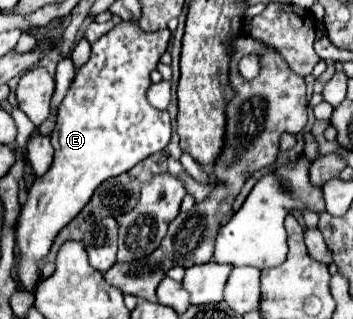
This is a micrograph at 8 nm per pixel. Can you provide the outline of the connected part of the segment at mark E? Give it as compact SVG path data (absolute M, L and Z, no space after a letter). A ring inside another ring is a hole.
M121 22L113 30L109 30L105 36L101 36L97 42L91 44L91 58L87 64L79 70L79 74L73 78L73 84L65 96L65 100L59 106L57 124L53 132L55 142L55 160L47 174L35 180L35 184L29 190L29 198L21 210L19 216L19 228L17 228L17 242L21 250L21 264L19 264L19 288L27 292L35 292L35 286L39 282L39 260L43 260L59 234L59 230L69 224L81 208L89 202L95 188L113 176L119 176L127 170L131 170L135 164L145 160L147 156L163 150L169 144L171 138L171 122L169 114L163 110L153 108L145 92L151 86L151 70L155 70L161 54L167 50L171 32L159 30L159 32L143 32L137 22Z

